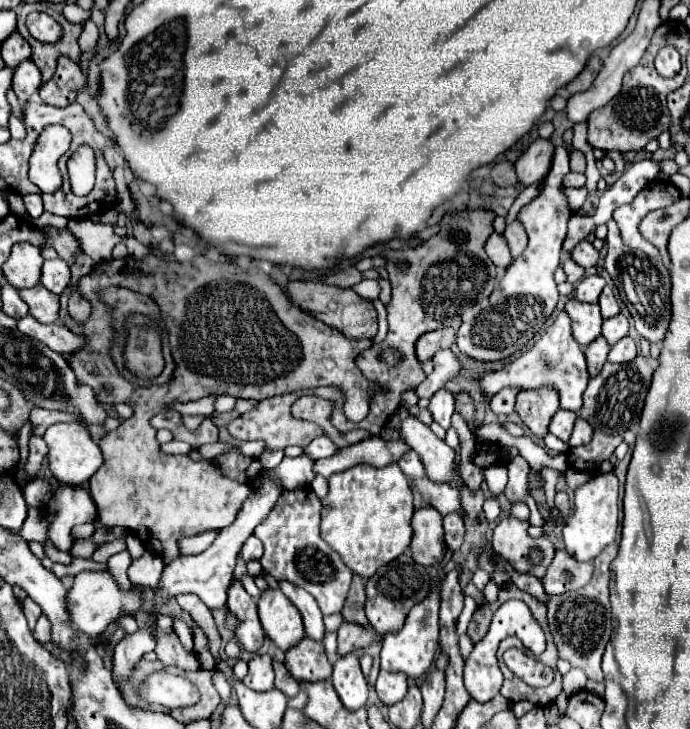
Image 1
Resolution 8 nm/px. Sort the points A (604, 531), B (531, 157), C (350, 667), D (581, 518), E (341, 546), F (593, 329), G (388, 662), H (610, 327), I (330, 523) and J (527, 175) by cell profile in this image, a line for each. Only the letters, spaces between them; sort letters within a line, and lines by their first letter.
A D
B J
C
E I
F
G
H

